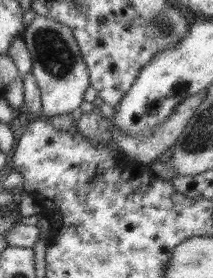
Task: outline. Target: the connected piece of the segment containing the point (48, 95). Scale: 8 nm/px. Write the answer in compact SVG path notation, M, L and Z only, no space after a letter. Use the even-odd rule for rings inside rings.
M37 16L21 37L32 57L31 72L41 93L43 115L50 118L71 114L83 103L85 92L91 85L88 69L73 32L53 18Z

